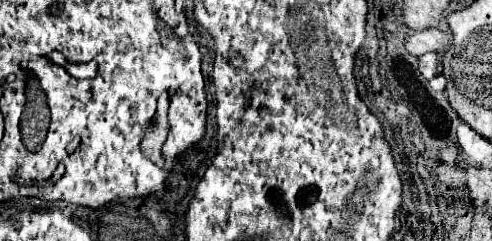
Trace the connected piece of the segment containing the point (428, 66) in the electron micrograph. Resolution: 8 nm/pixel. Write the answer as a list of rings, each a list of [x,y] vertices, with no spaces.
[[[429,52],[429,54],[423,54],[421,58],[419,58],[419,72],[427,78],[427,80],[431,80],[435,74],[437,74],[437,64],[439,62],[439,56],[435,54],[435,52]]]

